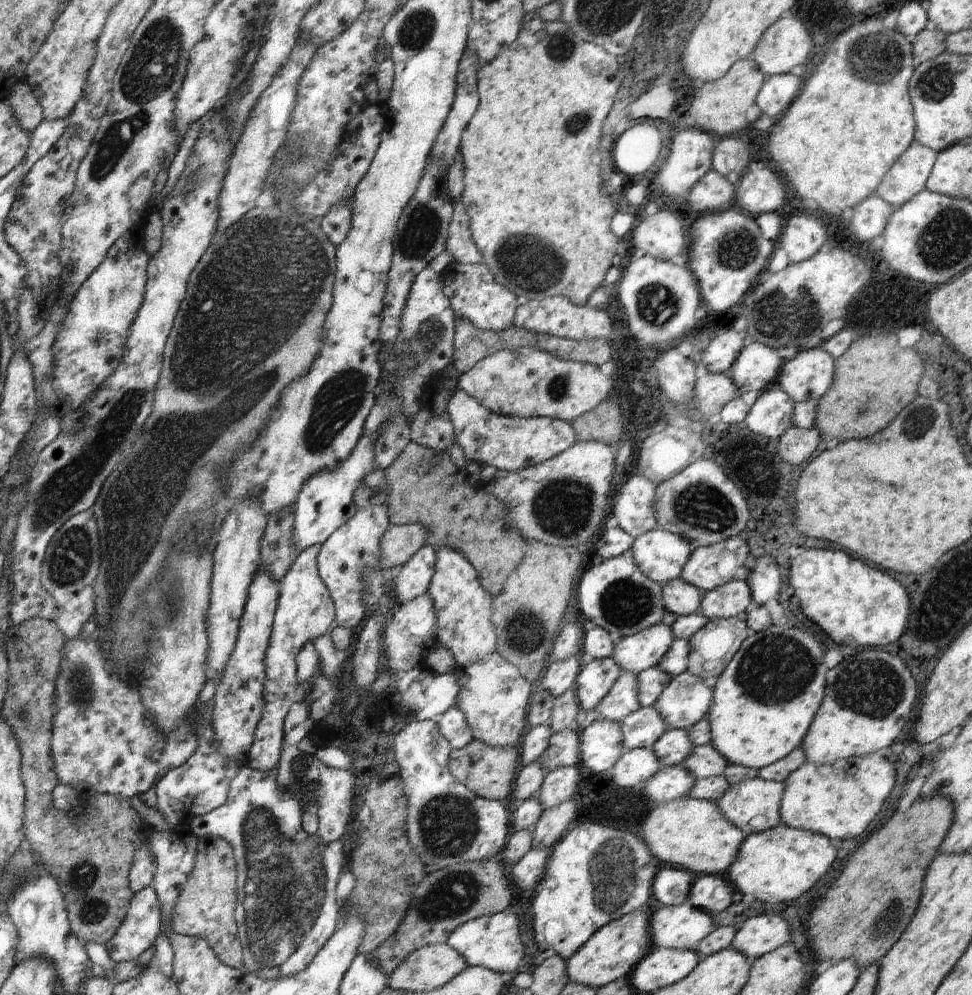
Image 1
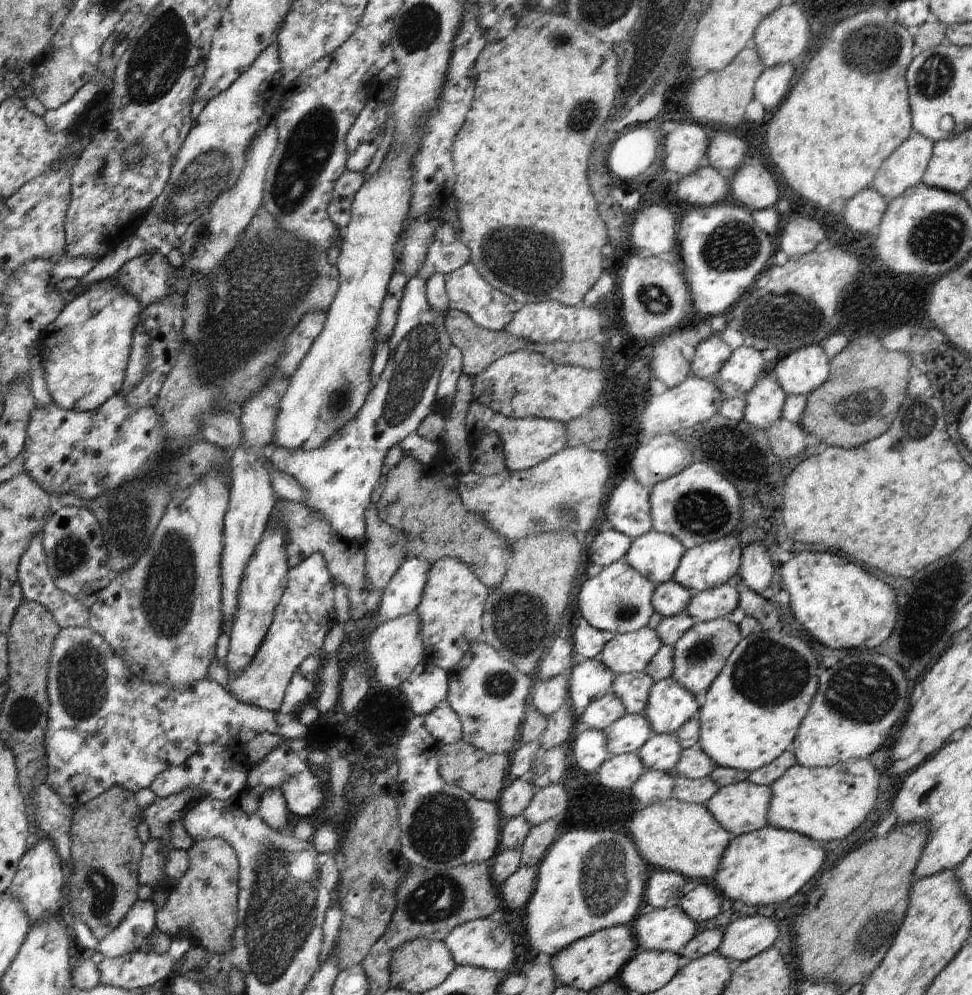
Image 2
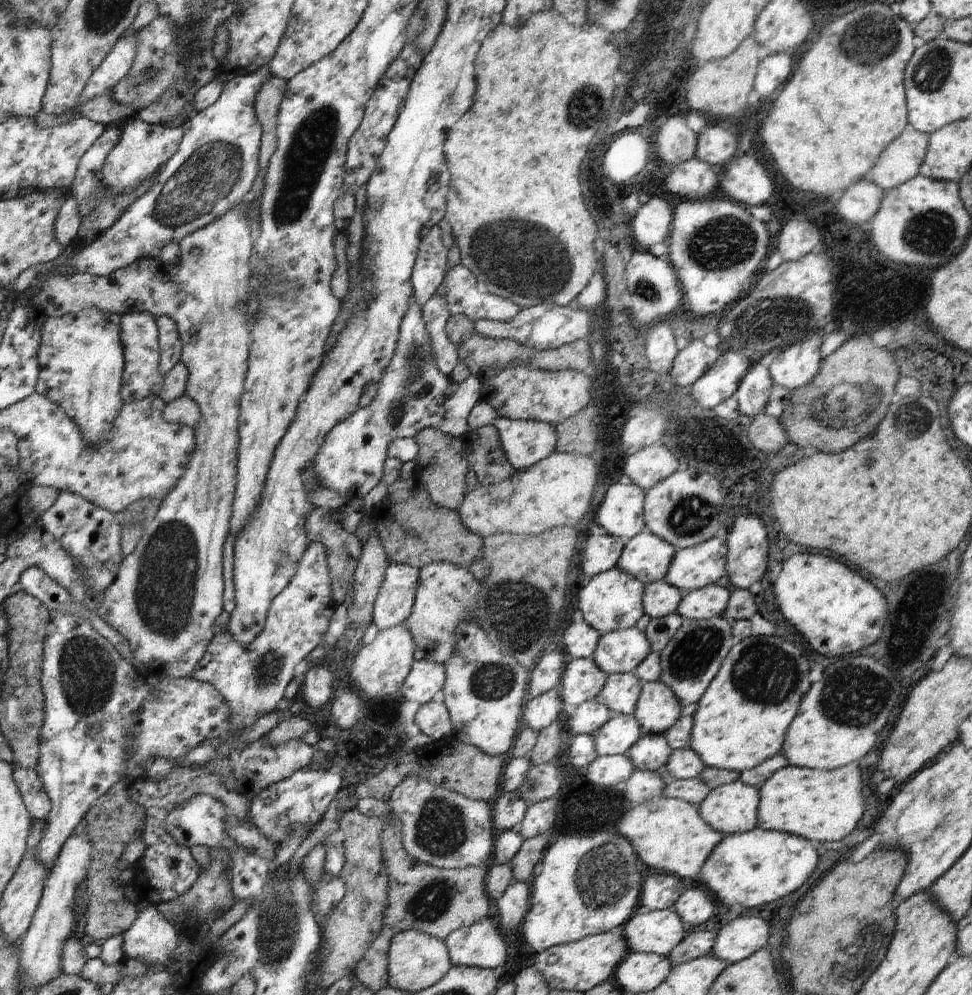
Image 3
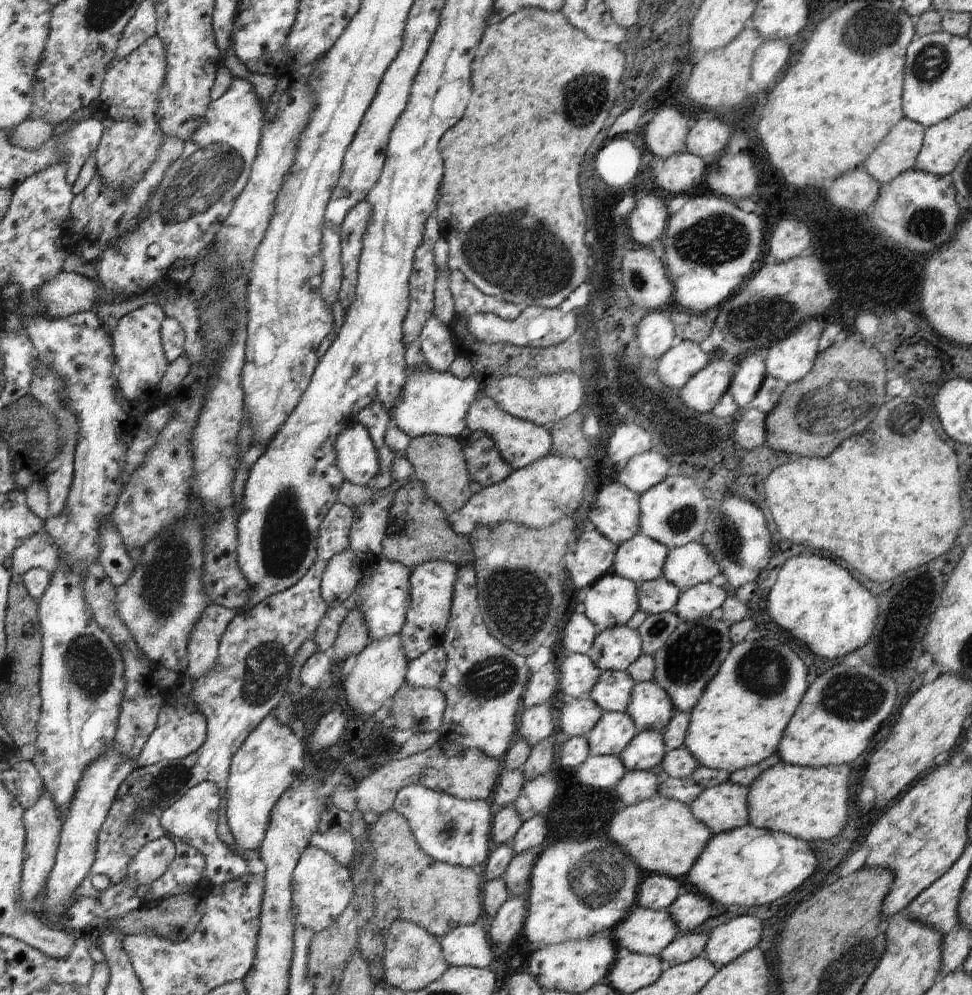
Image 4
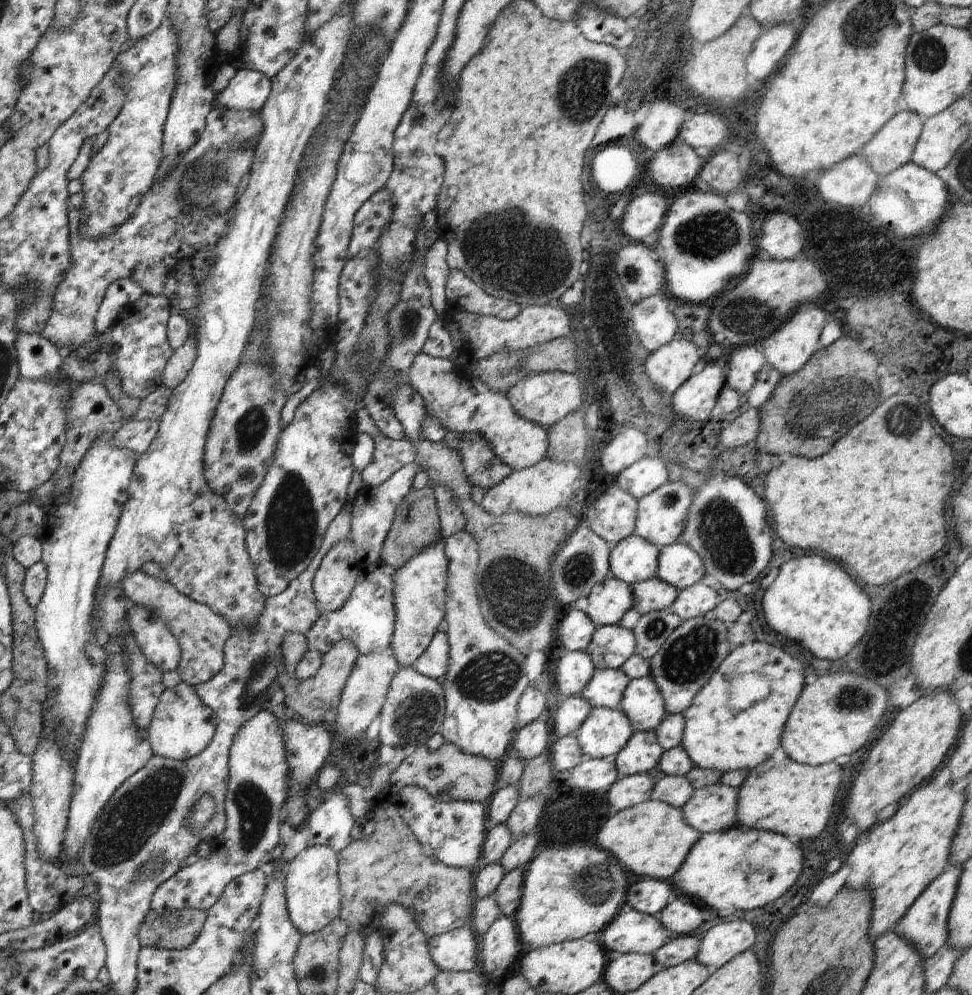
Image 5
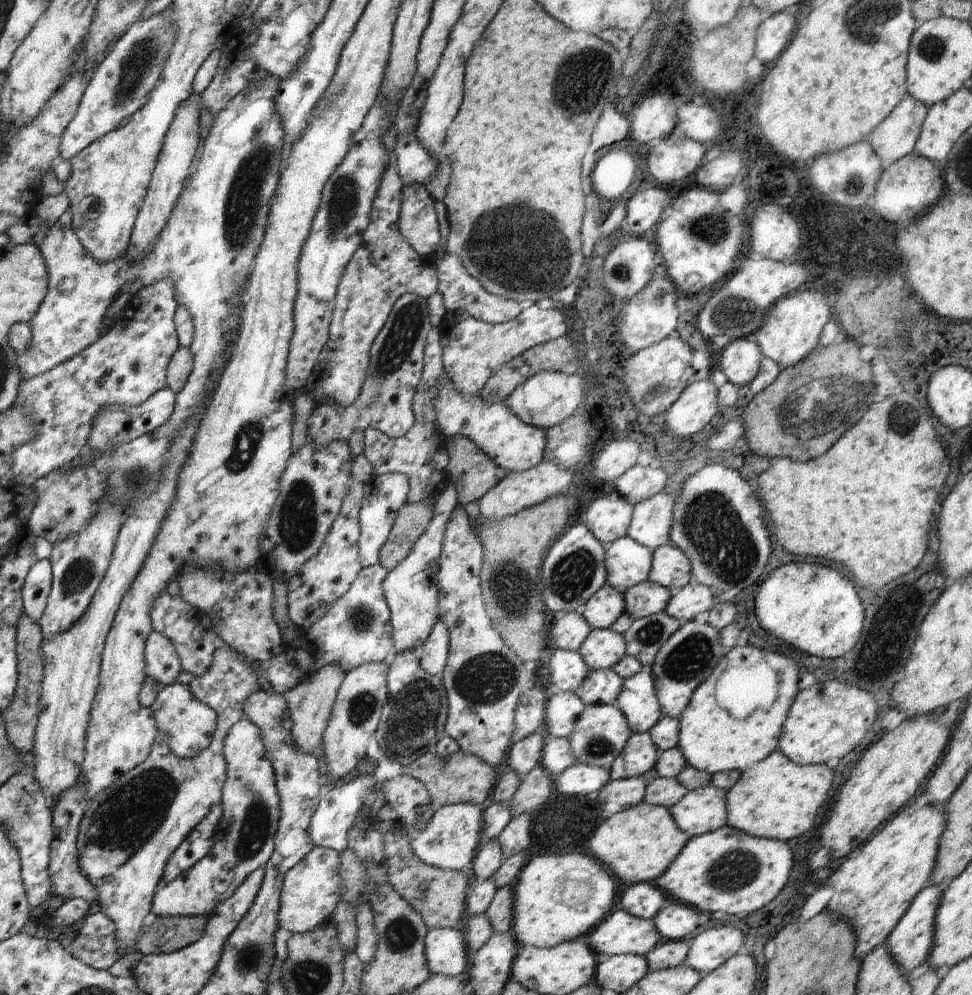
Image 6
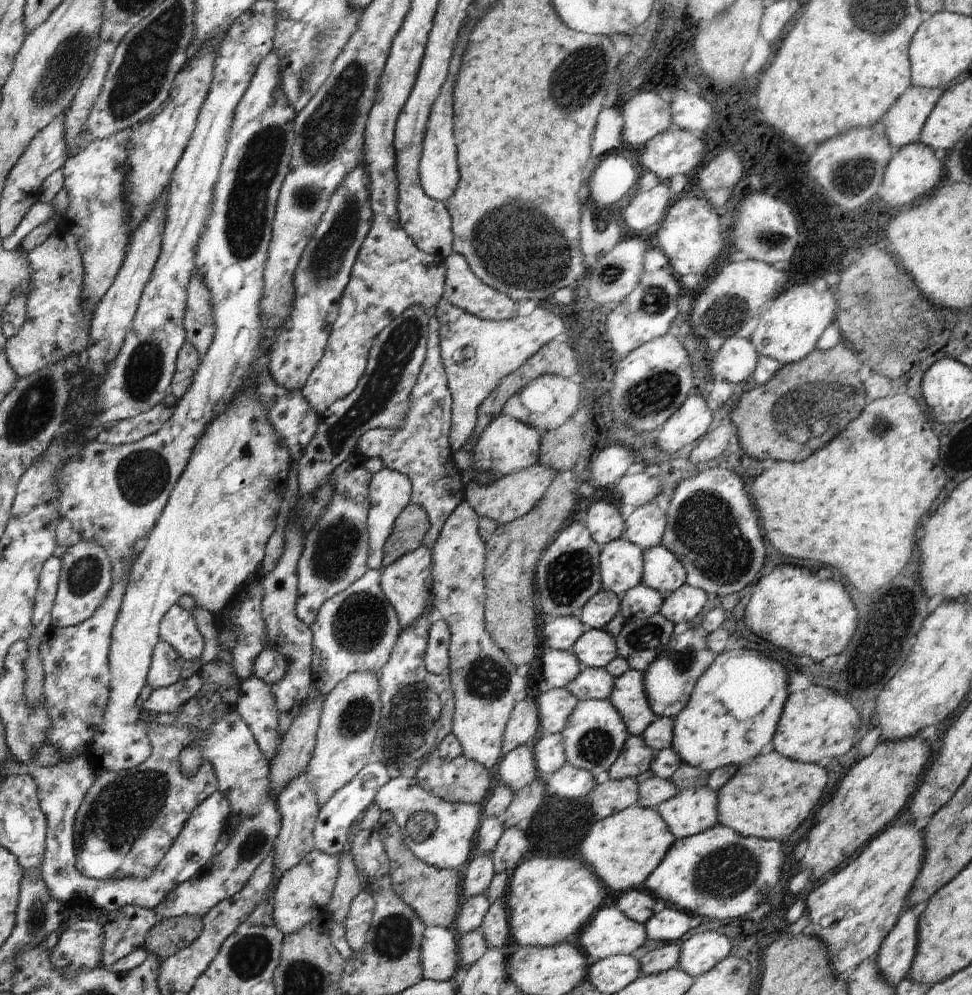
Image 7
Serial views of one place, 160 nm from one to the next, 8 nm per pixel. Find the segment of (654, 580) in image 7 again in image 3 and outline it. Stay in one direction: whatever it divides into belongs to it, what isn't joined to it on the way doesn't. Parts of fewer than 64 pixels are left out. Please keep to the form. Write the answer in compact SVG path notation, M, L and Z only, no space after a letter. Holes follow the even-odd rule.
M716 537L685 549L677 549L665 581L684 593L714 585L726 574L726 556L726 543Z

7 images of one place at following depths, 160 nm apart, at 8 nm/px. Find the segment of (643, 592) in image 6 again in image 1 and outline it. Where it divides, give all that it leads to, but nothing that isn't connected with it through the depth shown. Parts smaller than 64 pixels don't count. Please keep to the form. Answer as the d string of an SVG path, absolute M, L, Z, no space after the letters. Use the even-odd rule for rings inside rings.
M680 577L663 585L664 608L676 616L698 613L704 592L684 582Z

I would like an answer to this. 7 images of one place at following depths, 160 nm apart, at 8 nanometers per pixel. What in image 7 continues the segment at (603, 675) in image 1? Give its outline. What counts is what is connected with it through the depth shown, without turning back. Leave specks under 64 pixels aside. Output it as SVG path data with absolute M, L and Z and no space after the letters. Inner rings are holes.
M545 648L540 659L544 684L550 689L565 688L582 669L581 662L568 651Z

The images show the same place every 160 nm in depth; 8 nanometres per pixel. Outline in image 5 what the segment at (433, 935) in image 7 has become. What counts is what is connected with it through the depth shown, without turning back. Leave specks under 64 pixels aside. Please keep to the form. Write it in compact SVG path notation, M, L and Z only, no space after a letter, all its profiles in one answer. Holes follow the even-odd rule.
M460 927L429 937L429 953L441 971L469 971L479 966L480 941L475 934Z

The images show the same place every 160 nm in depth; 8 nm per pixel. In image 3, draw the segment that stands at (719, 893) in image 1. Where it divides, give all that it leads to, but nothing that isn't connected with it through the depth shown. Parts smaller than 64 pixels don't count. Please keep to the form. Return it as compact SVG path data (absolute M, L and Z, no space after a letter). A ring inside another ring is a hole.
M697 885L688 888L674 903L674 910L687 926L699 925L710 920L719 910L715 906L717 902L712 901L713 895L703 886Z

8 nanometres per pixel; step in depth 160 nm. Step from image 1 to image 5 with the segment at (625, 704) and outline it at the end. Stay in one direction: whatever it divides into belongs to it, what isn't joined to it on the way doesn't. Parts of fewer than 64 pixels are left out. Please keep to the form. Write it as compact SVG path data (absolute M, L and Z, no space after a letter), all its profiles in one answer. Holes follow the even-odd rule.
M579 695L565 697L557 706L551 725L554 737L574 734L592 710L587 700Z

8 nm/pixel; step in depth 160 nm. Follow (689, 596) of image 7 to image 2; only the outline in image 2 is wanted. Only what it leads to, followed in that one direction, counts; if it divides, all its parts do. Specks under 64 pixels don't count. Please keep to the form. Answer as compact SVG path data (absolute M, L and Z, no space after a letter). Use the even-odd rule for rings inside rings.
M724 583L716 588L694 592L685 613L702 622L721 619L738 606L738 601L739 593L735 585Z

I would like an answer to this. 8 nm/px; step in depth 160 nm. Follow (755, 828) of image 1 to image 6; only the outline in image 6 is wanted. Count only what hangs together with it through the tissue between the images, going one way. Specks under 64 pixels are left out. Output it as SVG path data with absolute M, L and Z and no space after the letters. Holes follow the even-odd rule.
M712 784L688 791L669 808L670 814L689 837L722 828L727 824L726 793Z

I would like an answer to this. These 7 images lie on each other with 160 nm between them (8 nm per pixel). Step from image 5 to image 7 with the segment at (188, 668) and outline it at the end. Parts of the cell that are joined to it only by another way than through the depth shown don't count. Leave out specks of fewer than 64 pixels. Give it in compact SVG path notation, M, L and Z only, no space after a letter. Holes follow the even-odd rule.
M174 605L160 621L161 640L168 642L185 661L198 660L205 647L204 637L200 634L195 621L197 614Z

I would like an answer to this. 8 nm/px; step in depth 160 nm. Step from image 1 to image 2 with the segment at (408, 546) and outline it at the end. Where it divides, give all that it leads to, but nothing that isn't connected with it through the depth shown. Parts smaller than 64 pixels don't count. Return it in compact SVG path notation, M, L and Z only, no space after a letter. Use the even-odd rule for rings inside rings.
M370 502L364 511L365 575L369 591L386 588L392 575L402 566L407 546L405 534L382 522L376 507L377 504Z

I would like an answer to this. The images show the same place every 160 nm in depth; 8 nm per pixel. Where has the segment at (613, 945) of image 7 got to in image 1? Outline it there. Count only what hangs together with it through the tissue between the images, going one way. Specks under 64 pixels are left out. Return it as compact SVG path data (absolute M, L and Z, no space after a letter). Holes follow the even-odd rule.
M687 901L674 907L661 906L649 916L651 940L658 949L690 949L714 928L712 916Z

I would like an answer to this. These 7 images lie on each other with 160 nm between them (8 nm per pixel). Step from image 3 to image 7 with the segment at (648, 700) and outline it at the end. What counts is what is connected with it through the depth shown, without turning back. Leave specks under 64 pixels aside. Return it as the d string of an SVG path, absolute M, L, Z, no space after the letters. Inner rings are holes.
M629 668L614 679L612 694L607 698L622 716L630 735L641 735L652 722L659 719L650 710L644 681L642 671Z

